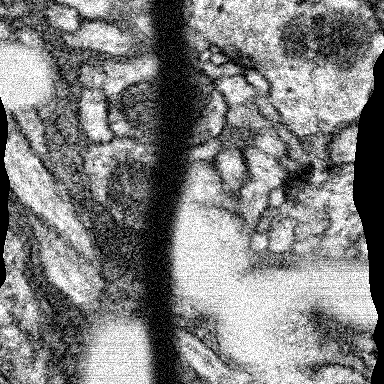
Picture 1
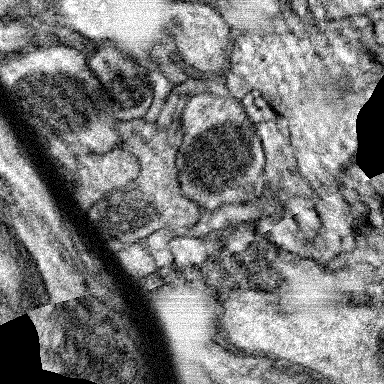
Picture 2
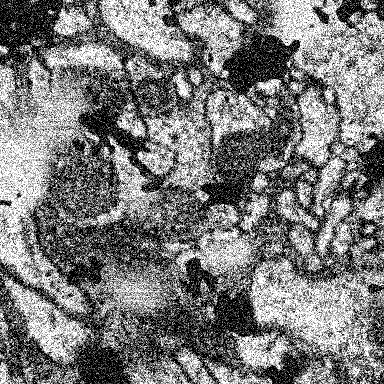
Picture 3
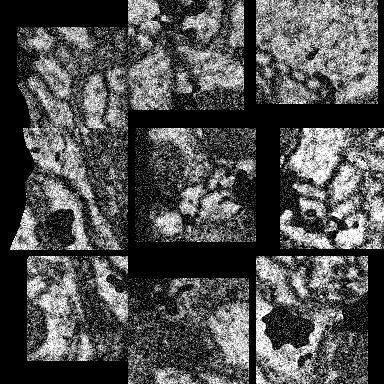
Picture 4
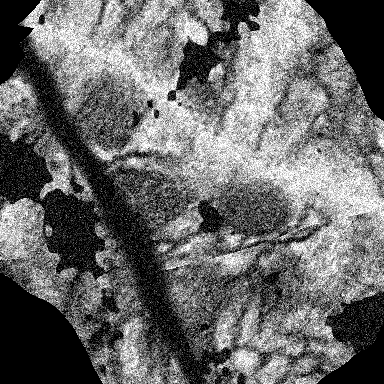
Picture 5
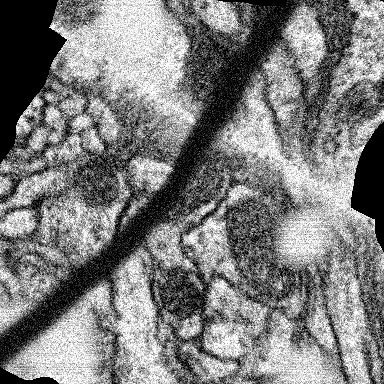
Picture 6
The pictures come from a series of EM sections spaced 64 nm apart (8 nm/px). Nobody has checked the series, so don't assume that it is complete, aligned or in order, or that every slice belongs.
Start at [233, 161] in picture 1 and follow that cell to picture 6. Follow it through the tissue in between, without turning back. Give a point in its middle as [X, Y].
[90, 140]

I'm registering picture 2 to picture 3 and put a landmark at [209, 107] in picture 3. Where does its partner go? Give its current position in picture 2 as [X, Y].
[187, 104]

